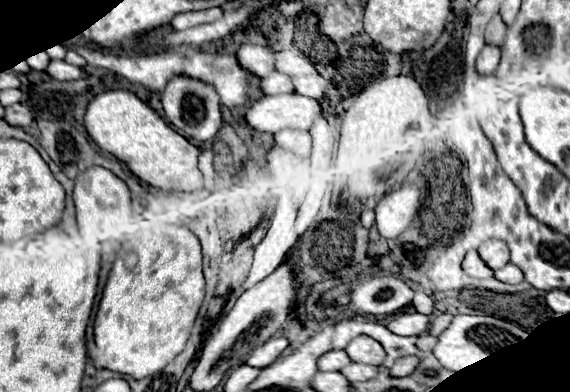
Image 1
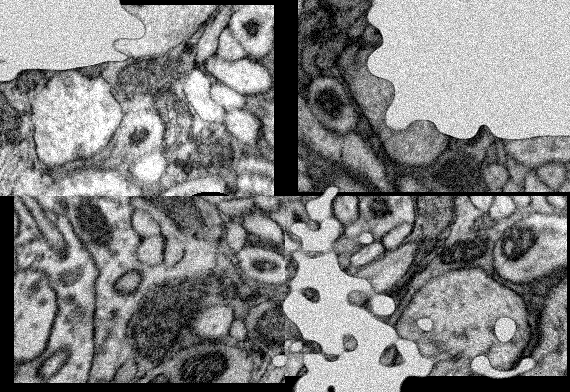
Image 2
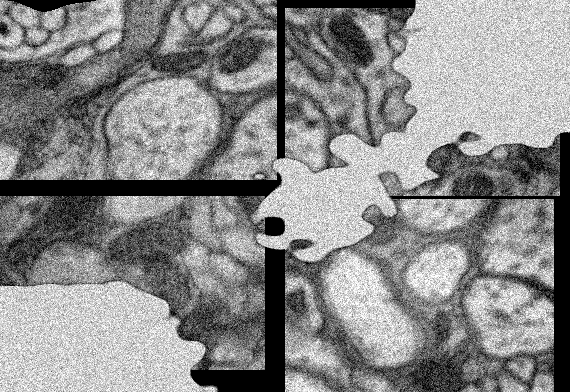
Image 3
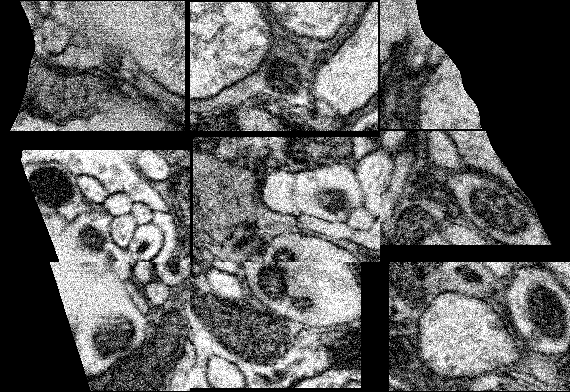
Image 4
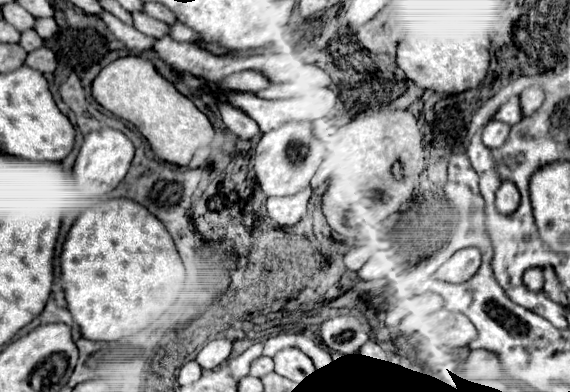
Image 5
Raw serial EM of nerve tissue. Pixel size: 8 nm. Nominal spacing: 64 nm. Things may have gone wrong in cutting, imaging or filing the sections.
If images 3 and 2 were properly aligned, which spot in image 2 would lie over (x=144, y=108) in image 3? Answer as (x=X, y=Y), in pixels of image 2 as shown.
(x=441, y=307)

